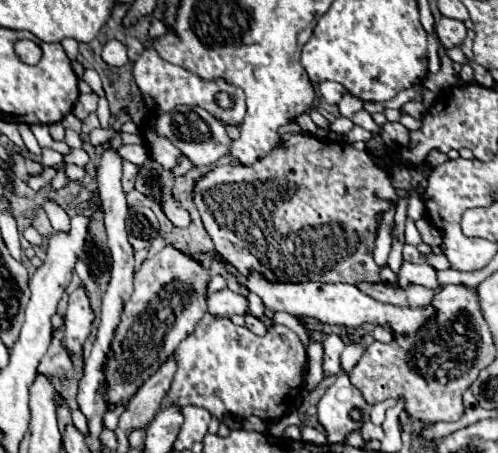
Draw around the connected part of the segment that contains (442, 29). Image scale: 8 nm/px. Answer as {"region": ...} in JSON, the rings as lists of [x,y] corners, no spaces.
{"region":[[[441,17],[435,23],[435,33],[437,33],[443,47],[453,47],[453,45],[461,45],[461,41],[467,35],[467,29],[465,29],[465,25],[461,21]]]}

